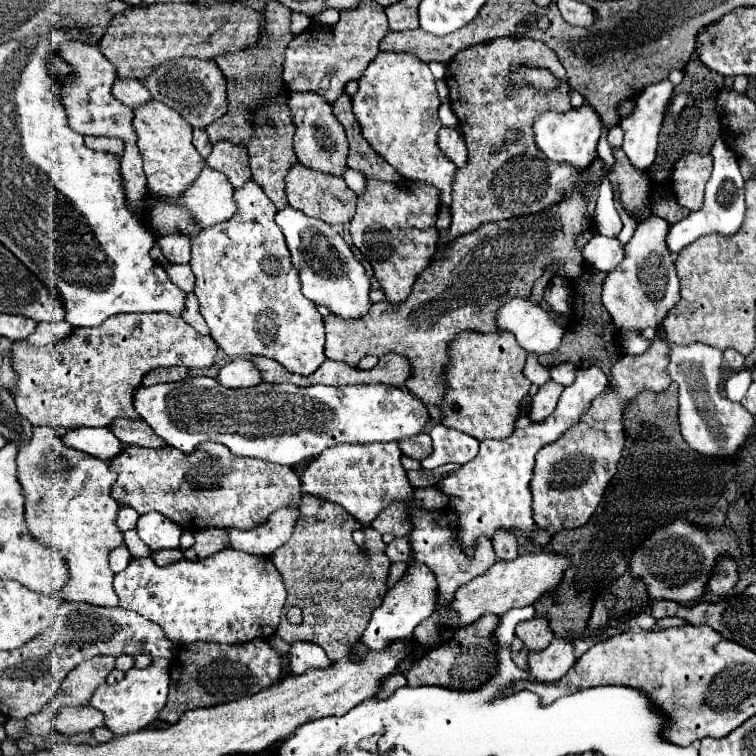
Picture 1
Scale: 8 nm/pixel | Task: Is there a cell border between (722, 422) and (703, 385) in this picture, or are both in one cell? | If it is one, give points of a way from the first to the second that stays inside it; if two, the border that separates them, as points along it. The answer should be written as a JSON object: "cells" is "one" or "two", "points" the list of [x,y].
{"cells":"one","points":[[715,412],[705,397]]}

